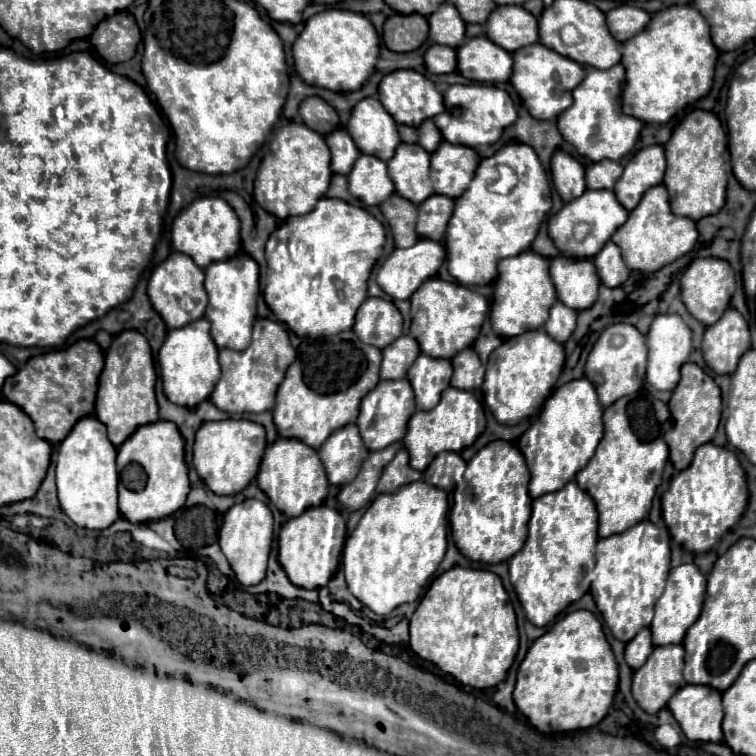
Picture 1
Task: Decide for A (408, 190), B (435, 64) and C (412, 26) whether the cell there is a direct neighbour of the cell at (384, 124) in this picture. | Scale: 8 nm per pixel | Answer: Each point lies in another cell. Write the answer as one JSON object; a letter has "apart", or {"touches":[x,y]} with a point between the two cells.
{"A":{"touches":[394,152]},"B":"apart","C":"apart"}

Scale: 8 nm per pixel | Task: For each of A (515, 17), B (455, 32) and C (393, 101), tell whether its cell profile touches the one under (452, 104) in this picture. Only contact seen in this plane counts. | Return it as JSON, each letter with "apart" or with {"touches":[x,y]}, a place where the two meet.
{"A":"apart","B":"apart","C":{"touches":[443,106]}}

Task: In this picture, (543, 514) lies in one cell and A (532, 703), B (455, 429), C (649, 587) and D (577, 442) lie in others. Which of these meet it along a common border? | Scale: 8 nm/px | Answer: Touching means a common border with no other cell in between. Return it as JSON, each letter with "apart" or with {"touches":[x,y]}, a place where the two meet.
{"A":{"touches":[556,619]},"B":"apart","C":{"touches":[596,559]},"D":{"touches":[554,491]}}

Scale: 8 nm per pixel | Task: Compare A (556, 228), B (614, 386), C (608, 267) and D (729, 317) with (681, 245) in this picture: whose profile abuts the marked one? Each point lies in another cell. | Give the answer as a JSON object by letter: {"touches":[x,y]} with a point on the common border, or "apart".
{"A":{"touches":[620,226]},"B":"apart","C":{"touches":[621,254]},"D":"apart"}

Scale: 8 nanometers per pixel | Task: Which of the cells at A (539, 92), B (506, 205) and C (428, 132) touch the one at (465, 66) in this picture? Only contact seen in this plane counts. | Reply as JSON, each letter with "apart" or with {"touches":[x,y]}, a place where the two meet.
{"A":{"touches":[512,66]},"B":"apart","C":"apart"}

